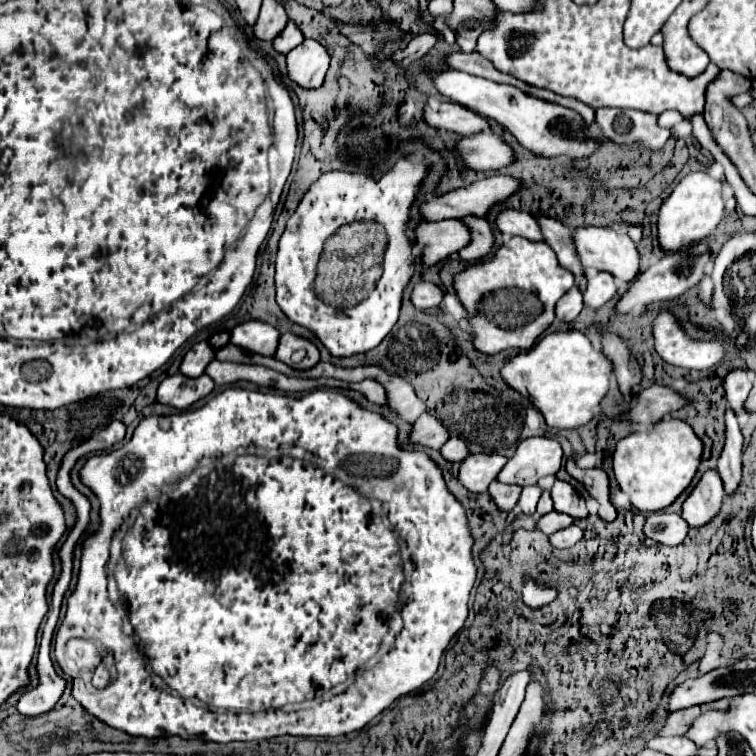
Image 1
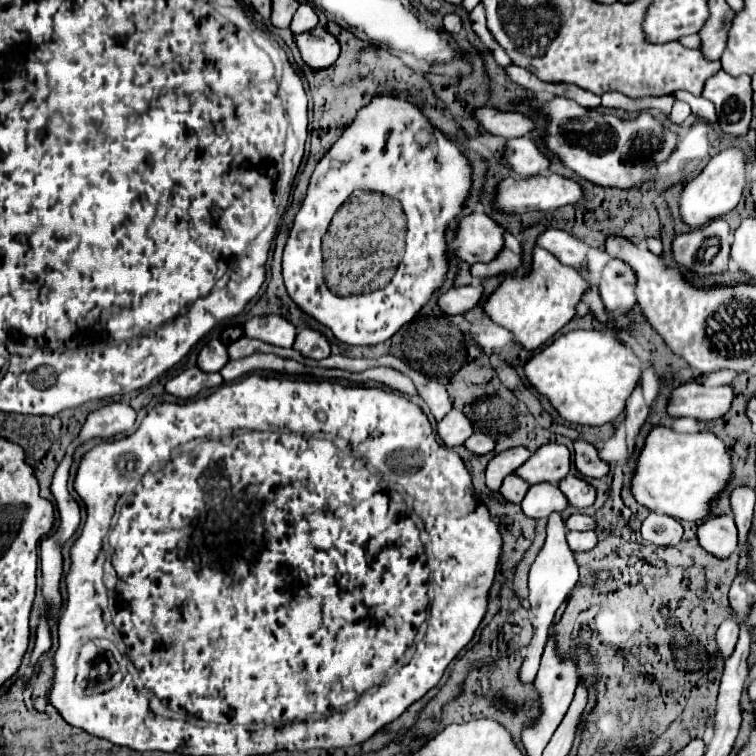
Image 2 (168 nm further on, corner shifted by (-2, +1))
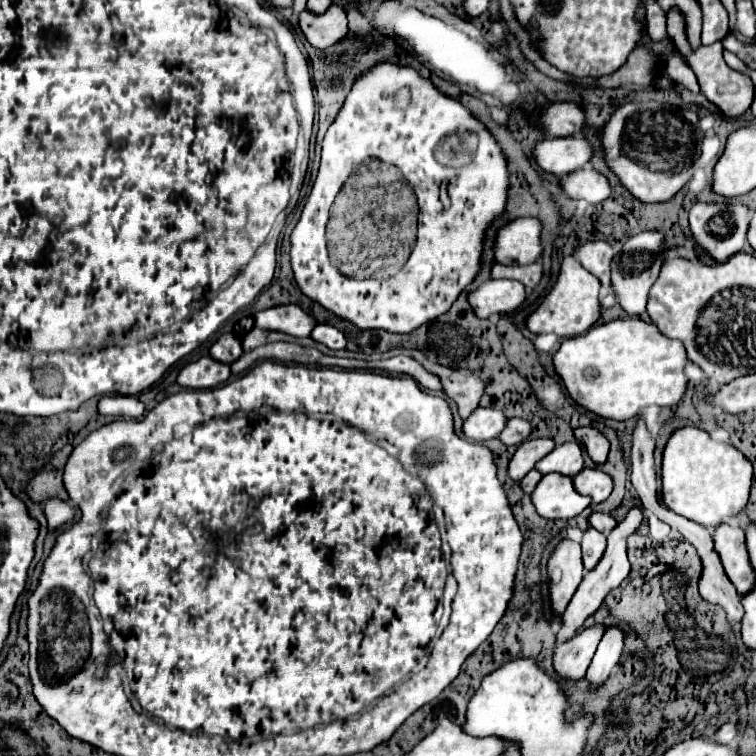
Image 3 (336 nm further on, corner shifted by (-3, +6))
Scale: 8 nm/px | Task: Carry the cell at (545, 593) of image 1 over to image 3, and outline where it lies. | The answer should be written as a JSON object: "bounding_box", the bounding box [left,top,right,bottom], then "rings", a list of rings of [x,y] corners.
{"bounding_box":[548,539,584,613],"rings":[[[562,539],[548,561],[550,599],[552,599],[552,609],[556,613],[562,613],[570,603],[572,595],[576,593],[582,581],[582,569],[584,567],[582,567],[580,545],[570,539]]]}

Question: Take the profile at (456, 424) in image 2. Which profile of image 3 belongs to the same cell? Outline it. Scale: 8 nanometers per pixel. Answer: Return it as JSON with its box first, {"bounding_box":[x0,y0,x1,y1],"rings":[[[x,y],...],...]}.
{"bounding_box":[464,409,506,443],"rings":[[[478,409],[464,421],[464,435],[470,441],[484,443],[498,437],[506,427],[506,415],[500,409]]]}

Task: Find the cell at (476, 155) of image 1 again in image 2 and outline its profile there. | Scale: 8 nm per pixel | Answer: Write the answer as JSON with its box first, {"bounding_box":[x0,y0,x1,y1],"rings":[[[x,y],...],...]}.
{"bounding_box":[505,136,549,176],"rings":[[[529,136],[509,140],[505,158],[511,172],[519,176],[533,176],[549,166],[549,158],[539,150],[539,142]]]}

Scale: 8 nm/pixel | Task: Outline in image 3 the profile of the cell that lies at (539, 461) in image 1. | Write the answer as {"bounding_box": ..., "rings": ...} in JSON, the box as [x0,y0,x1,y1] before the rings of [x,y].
{"bounding_box":[536,443,584,477],"rings":[[[564,443],[558,445],[552,453],[548,453],[540,463],[536,463],[536,469],[540,473],[564,473],[568,477],[578,475],[584,469],[584,457],[582,447],[578,443]]]}

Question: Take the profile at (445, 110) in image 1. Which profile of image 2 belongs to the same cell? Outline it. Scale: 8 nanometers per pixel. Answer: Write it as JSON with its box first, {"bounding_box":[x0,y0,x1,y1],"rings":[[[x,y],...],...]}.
{"bounding_box":[473,108,533,138],"rings":[[[477,108],[473,110],[475,120],[485,132],[503,138],[521,138],[533,128],[533,120],[519,112],[501,112],[493,108]]]}

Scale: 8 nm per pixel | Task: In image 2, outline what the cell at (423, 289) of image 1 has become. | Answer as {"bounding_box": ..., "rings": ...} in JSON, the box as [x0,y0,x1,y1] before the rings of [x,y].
{"bounding_box":[437,286,481,314],"rings":[[[463,286],[463,288],[451,288],[445,294],[437,296],[437,304],[445,314],[461,314],[469,308],[473,308],[481,298],[479,286]]]}

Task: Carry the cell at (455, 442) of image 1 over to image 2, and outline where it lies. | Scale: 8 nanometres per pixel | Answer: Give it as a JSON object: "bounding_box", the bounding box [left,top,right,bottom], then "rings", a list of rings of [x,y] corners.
{"bounding_box":[463,434,495,454],"rings":[[[473,434],[469,440],[465,440],[463,446],[473,454],[487,454],[489,450],[495,448],[495,440],[485,434]]]}

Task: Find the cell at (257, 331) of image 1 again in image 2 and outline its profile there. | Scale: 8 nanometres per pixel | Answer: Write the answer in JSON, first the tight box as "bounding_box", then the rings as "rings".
{"bounding_box":[243,314,295,348],"rings":[[[275,314],[255,316],[245,322],[243,334],[245,336],[263,336],[257,340],[273,344],[273,346],[281,346],[281,348],[291,348],[293,340],[295,340],[295,326],[289,320],[285,320],[283,316],[275,316]]]}

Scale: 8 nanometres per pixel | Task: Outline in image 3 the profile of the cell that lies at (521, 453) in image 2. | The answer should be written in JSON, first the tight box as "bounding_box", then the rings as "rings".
{"bounding_box":[508,439,556,479],"rings":[[[528,439],[526,443],[518,445],[518,451],[514,453],[510,465],[508,465],[508,473],[512,479],[524,479],[524,475],[528,471],[534,469],[534,465],[546,457],[552,449],[556,447],[556,443],[552,439]]]}

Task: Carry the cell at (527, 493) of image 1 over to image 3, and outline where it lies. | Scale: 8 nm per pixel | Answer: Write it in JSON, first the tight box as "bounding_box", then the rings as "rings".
{"bounding_box":[532,473,590,519],"rings":[[[548,473],[538,483],[536,491],[532,493],[532,503],[538,515],[546,519],[572,519],[580,515],[590,503],[590,497],[580,495],[574,489],[572,477],[560,473]]]}

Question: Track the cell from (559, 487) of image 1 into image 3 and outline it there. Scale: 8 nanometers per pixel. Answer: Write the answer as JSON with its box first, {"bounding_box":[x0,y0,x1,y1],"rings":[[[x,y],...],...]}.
{"bounding_box":[574,469,614,503],"rings":[[[600,469],[580,471],[580,475],[574,477],[574,483],[576,483],[576,491],[580,491],[580,495],[592,497],[594,503],[602,503],[612,493],[614,487],[612,477]]]}

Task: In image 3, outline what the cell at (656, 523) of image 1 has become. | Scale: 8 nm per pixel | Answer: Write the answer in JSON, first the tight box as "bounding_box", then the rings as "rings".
{"bounding_box":[648,515,670,539],"rings":[[[656,515],[648,517],[648,525],[650,525],[650,537],[652,539],[666,539],[670,533],[670,525],[660,521]]]}

